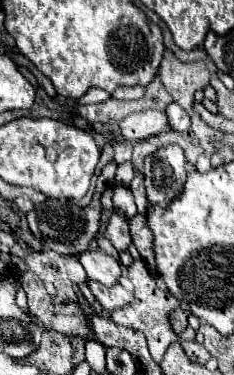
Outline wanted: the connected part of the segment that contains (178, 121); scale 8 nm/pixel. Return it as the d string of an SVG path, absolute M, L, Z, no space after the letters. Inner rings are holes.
M170 104L166 108L166 114L168 114L168 122L170 122L170 128L174 128L176 132L186 132L192 124L190 116L186 114L186 110L182 110L178 104Z

